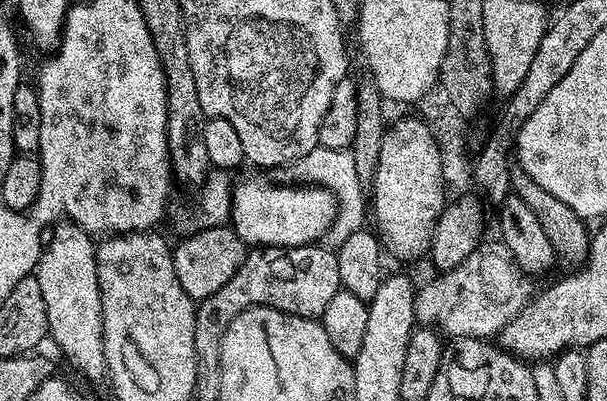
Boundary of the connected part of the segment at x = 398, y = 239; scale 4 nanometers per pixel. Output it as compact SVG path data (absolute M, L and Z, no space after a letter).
M420 118L397 120L385 129L382 149L379 151L378 168L371 178L373 184L373 220L377 223L376 235L382 249L397 260L417 260L428 253L433 245L435 226L441 217L441 211L447 203L447 185L443 176L441 150L436 137Z

